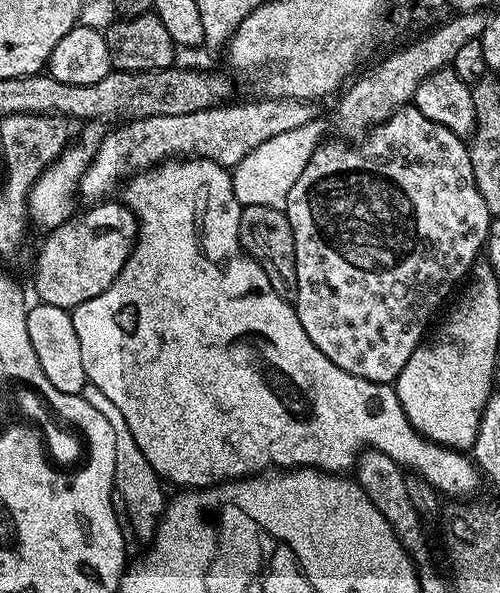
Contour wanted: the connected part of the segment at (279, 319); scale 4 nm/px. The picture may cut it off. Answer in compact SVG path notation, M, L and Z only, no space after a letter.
M204 157L191 159L169 159L153 165L150 169L143 169L128 178L122 185L124 197L123 204L136 216L138 232L136 246L132 254L126 259L126 267L102 291L102 295L94 295L86 303L71 310L74 328L78 333L79 350L82 351L82 367L87 382L94 384L102 394L118 407L119 413L126 418L130 427L130 435L134 435L134 443L146 455L146 463L154 467L161 482L169 486L180 485L181 490L210 489L214 485L222 485L229 481L239 481L257 473L282 469L320 469L324 473L347 474L356 464L357 457L365 449L377 449L394 459L397 465L405 470L417 473L426 479L438 494L449 493L456 499L468 499L472 492L482 482L482 474L476 462L467 452L450 449L426 438L411 425L411 421L402 411L402 403L398 399L395 388L391 384L383 385L370 379L362 379L358 375L350 375L350 371L342 371L314 343L310 343L310 335L302 328L302 323L296 314L296 306L287 301L274 287L270 287L270 279L266 271L257 261L249 257L240 248L240 205L234 195L232 186L232 173L217 161L207 161Z

